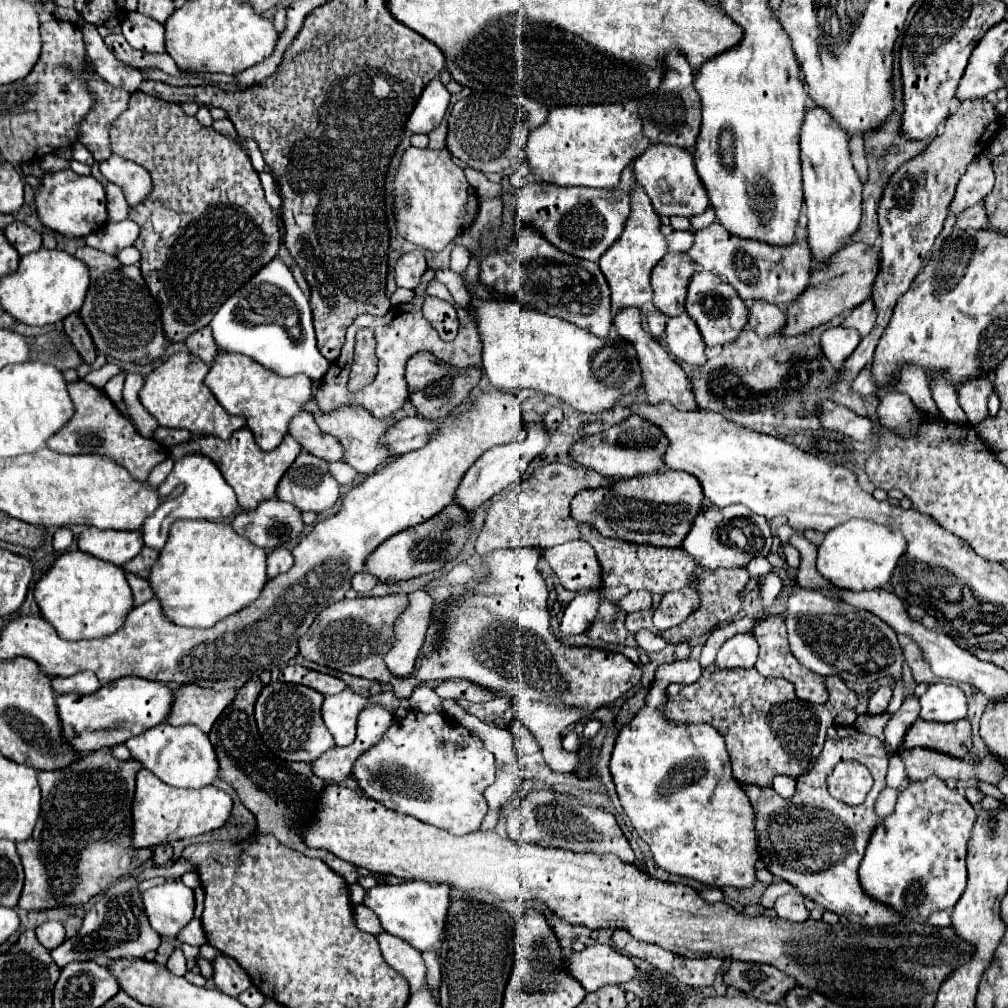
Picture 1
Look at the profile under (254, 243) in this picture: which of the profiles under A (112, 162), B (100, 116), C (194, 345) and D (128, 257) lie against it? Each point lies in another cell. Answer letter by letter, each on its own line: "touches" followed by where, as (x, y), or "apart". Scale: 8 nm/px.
A: touches (145, 170)
B: touches (113, 122)
C: touches (195, 331)
D: touches (139, 254)

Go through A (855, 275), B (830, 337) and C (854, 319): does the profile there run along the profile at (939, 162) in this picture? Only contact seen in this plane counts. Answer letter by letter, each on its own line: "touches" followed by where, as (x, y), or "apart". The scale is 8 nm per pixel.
A: touches (876, 276)
B: touches (852, 352)
C: touches (875, 318)

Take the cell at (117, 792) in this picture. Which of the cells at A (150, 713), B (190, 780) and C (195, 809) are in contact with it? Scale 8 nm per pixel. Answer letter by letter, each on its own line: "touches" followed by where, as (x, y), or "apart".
A: touches (98, 749)
B: touches (138, 761)
C: touches (131, 815)

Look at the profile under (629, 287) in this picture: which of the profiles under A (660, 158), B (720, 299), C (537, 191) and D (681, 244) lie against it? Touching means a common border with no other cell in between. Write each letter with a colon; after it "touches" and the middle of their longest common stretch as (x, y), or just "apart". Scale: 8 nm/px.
A: touches (649, 200)
B: apart
C: touches (623, 227)
D: touches (667, 244)

